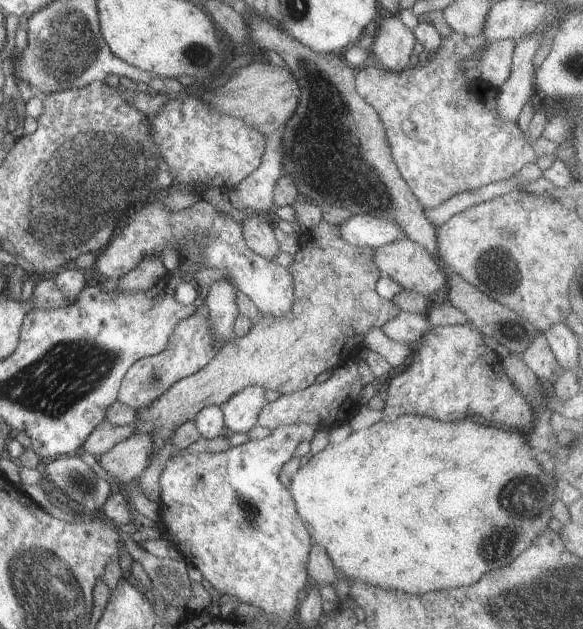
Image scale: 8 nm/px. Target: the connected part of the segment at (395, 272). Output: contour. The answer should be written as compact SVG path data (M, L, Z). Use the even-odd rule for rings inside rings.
M405 236L376 249L374 265L381 275L392 278L405 290L422 294L431 299L440 298L440 289L447 286L447 277L437 259L426 248L410 241Z

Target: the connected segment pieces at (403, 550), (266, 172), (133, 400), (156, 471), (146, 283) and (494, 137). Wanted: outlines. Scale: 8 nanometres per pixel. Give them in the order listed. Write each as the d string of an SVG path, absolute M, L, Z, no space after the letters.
M404 414L353 432L340 444L327 445L322 452L312 456L307 464L298 469L289 492L297 505L298 515L308 530L311 542L320 544L320 547L328 552L334 567L349 580L362 580L366 584L418 596L444 588L470 586L476 580L480 580L486 572L510 564L522 550L526 550L532 544L532 540L540 532L544 532L544 528L550 526L550 520L553 518L552 506L557 498L557 479L557 473L548 473L542 469L533 449L528 445L526 435L520 431L492 426L473 419L462 418L454 422L445 422L420 414Z
M279 130L272 136L266 136L266 152L264 152L261 166L258 166L258 169L254 170L250 176L246 176L242 183L227 190L228 198L230 198L234 208L245 209L245 207L248 207L261 215L270 212L270 210L276 210L274 208L273 191L276 182L285 174L282 172L282 168L284 168L284 152L282 152L282 134Z
M198 316L180 320L178 326L174 328L174 332L170 334L170 342L168 342L165 355L137 360L131 368L128 368L128 372L122 380L117 401L134 410L146 408L146 406L154 404L154 400L158 400L176 382L195 374L200 368L204 368L221 348L214 342L214 336L208 330L210 330L208 320L198 320Z
M174 435L166 440L166 444L161 446L160 450L158 450L158 452L152 456L149 466L138 479L138 484L142 493L152 502L159 503L160 501L160 473L166 462L170 460L173 437Z
M148 256L131 272L118 280L116 292L144 292L154 288L155 284L166 276L161 256Z
M453 32L441 40L438 52L416 67L408 66L402 72L388 72L380 66L362 67L357 69L355 76L358 94L380 116L394 163L423 208L435 208L456 194L516 178L523 169L536 164L537 159L517 122L506 122L498 116L492 91L486 82L481 79L473 81L464 75L462 61L482 53L487 44L484 35L465 36Z

